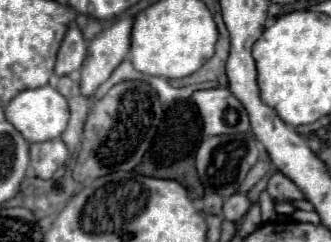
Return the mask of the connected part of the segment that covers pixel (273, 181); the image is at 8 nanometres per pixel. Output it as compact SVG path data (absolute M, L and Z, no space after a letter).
M274 173L268 179L268 193L276 203L286 203L286 201L294 201L294 199L302 199L304 195L300 193L300 189L282 173Z

